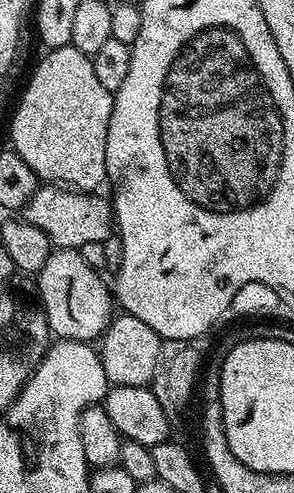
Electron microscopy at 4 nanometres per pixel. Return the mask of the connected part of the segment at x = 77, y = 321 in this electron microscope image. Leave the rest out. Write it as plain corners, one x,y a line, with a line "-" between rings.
57,248
49,253
47,262
36,273
35,292
41,295
39,307
44,312
49,331
54,337
93,342
104,336
109,321
115,315
115,297
107,280
105,284
101,276
104,275
98,269
87,266
80,251

